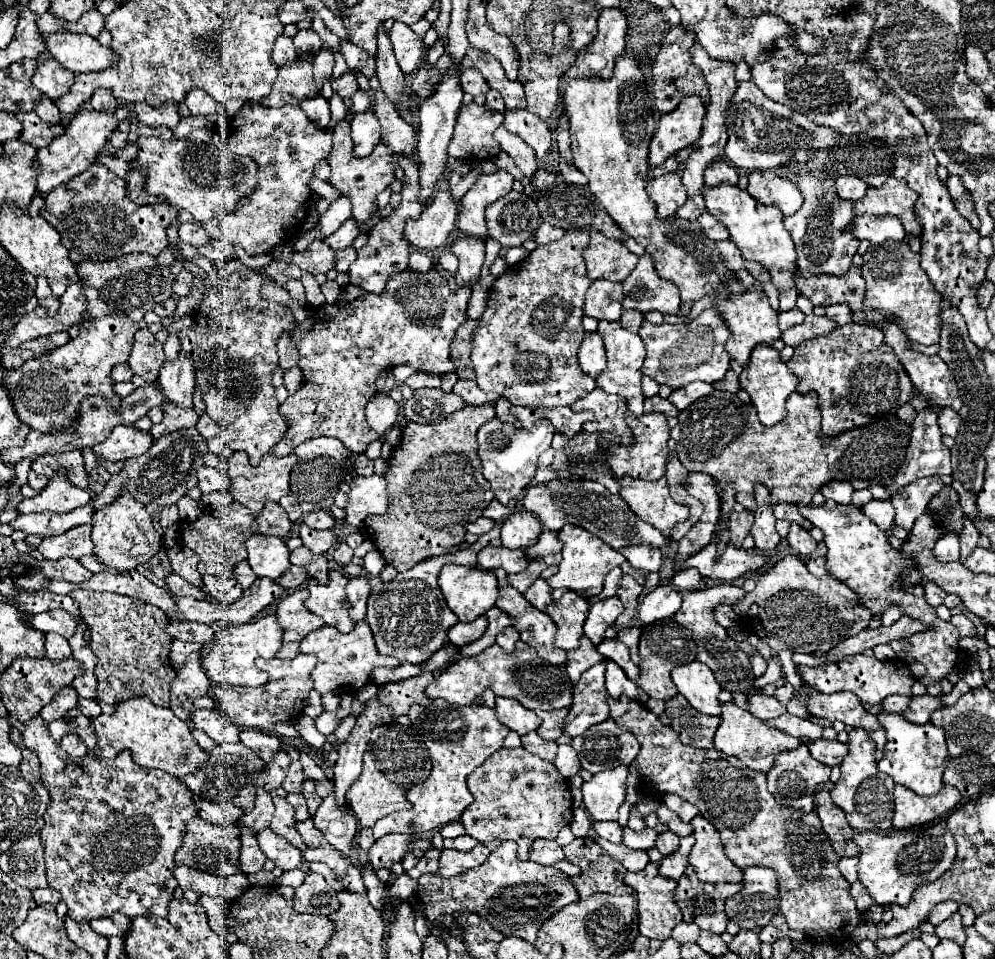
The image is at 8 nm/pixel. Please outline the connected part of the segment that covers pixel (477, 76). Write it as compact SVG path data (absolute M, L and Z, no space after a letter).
M474 68L462 72L462 90L472 94L472 96L480 96L480 94L486 94L490 88L486 84L486 80L482 78L482 74Z

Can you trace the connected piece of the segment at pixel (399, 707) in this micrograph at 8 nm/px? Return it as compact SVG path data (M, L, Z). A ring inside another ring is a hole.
M444 668L438 672L422 672L414 678L406 678L400 682L390 682L386 686L380 686L378 698L384 706L392 706L394 718L398 718L400 714L406 714L412 704L422 704L422 706L428 704L426 686L430 682L434 682L432 676L438 676L442 672L444 672Z

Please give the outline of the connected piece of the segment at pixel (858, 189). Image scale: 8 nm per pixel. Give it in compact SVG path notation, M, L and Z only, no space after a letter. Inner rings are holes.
M840 176L836 180L836 194L842 200L850 200L850 202L858 202L864 194L866 194L868 186L864 180L854 178L854 176Z

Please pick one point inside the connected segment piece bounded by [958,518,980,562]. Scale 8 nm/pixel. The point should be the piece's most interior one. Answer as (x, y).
(969, 537)

